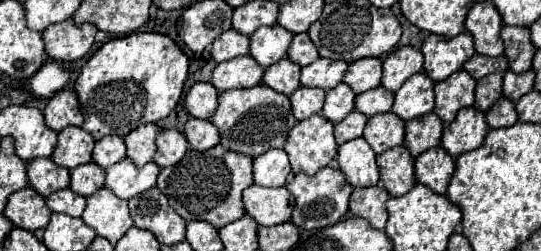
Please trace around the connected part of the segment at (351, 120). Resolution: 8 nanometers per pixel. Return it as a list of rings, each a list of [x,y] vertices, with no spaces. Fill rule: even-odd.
[[[353,110],[345,120],[335,124],[335,140],[337,140],[337,144],[343,144],[343,142],[347,142],[351,138],[363,136],[367,120],[369,118],[365,114],[359,114],[359,112]]]

